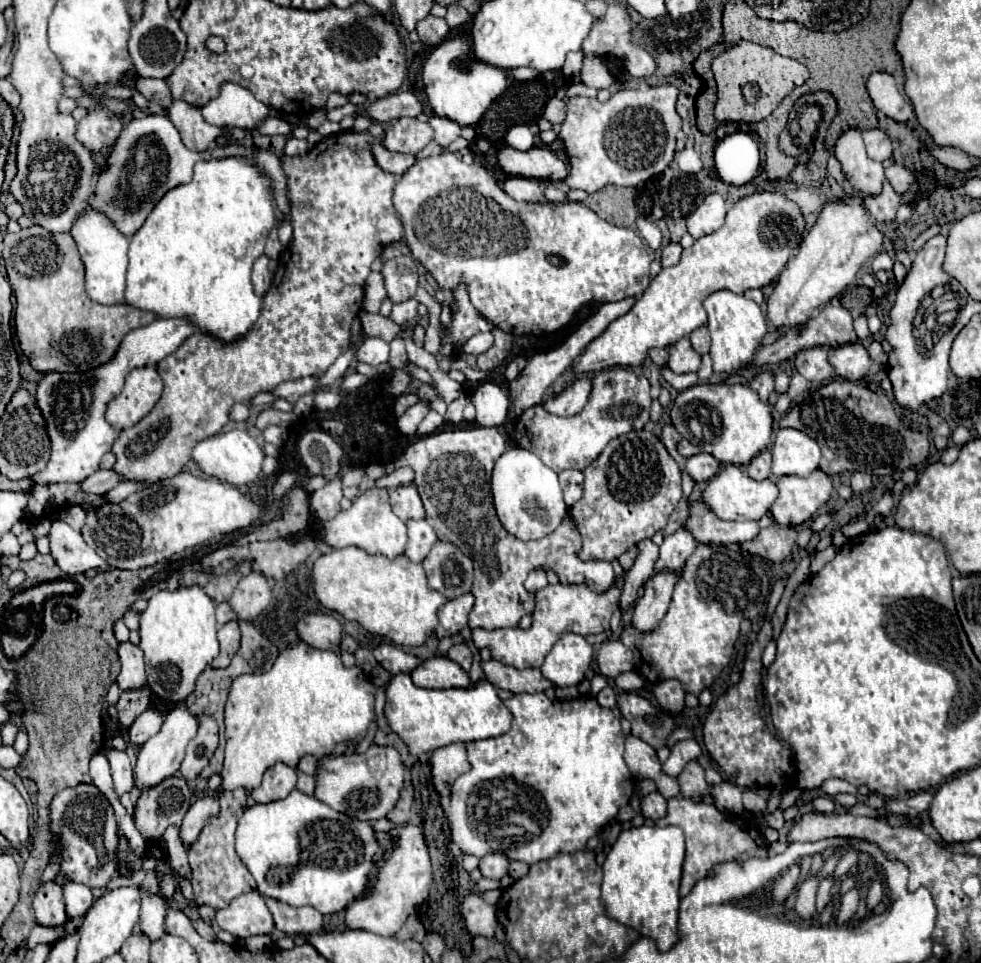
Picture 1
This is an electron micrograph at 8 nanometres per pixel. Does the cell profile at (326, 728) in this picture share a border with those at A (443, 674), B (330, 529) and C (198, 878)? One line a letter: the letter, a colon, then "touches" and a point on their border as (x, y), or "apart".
A: apart
B: apart
C: touches (235, 788)

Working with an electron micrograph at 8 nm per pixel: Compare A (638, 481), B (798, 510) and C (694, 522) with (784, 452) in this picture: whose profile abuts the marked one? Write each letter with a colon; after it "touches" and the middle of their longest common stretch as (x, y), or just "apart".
A: apart
B: touches (798, 475)
C: apart

